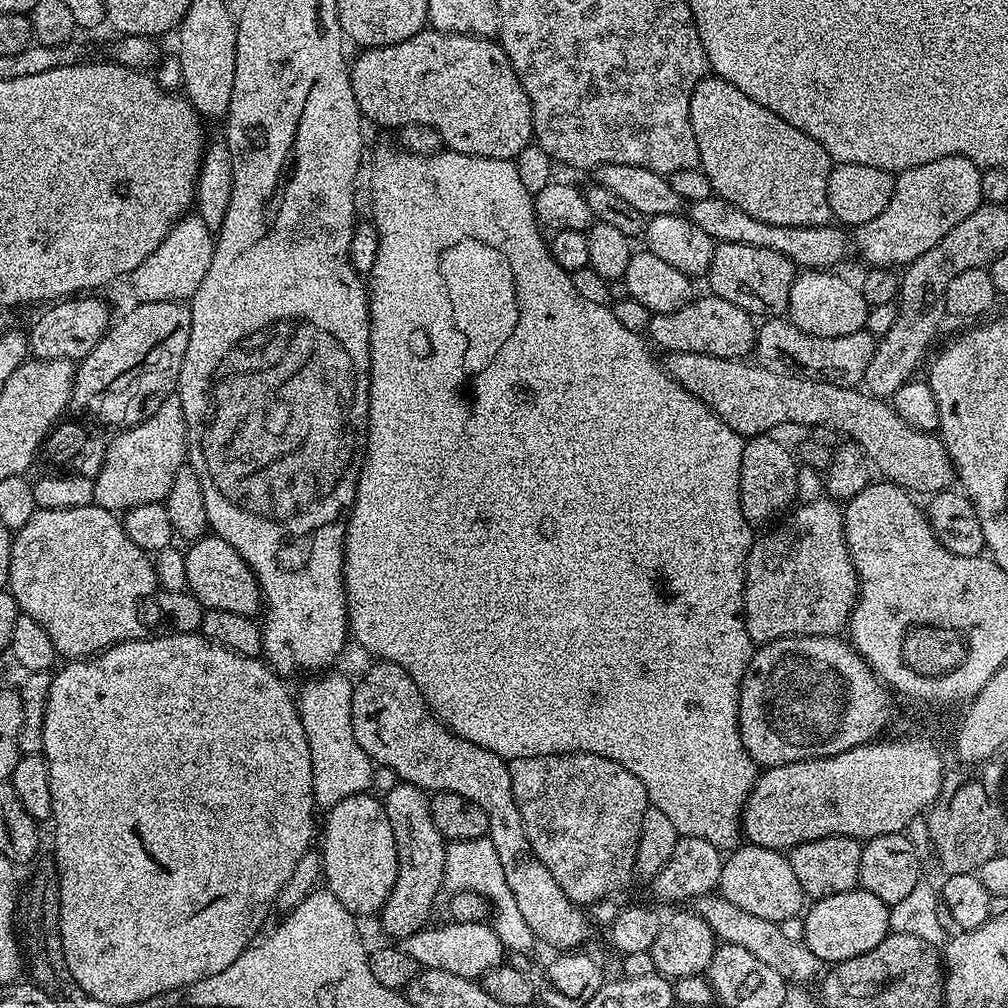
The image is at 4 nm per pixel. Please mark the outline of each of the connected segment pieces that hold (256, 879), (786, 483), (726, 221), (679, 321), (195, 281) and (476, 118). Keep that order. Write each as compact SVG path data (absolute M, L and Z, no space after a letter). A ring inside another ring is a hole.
M167 634L156 636L153 640L141 638L127 640L121 644L113 644L111 648L89 656L83 660L73 660L65 663L65 668L52 677L52 685L48 687L48 701L46 702L46 718L44 719L44 751L42 753L50 770L50 794L52 795L51 823L56 824L56 872L60 886L60 932L62 950L65 954L66 966L74 976L74 981L88 995L93 995L102 1002L118 1003L125 1006L128 1003L144 1002L148 998L162 994L164 991L187 989L189 984L198 982L202 978L210 978L218 974L218 970L226 970L238 954L247 950L261 935L260 927L268 916L268 911L277 903L281 888L291 878L298 860L309 851L312 840L312 810L314 803L311 786L311 756L310 746L307 745L306 734L303 732L300 721L297 701L293 693L283 684L281 677L263 659L254 656L243 656L229 648L218 646L213 640L208 640L199 634Z
M773 435L754 436L745 441L742 469L739 471L739 505L742 506L742 514L750 524L759 526L772 519L775 521L795 503L798 492L798 469L795 455L793 453L791 455L780 441L774 439Z
M715 194L710 198L702 198L702 202L687 205L686 215L699 228L706 230L713 242L738 242L742 246L778 250L778 254L786 254L786 258L790 258L800 270L835 269L835 264L848 252L848 240L850 244L849 233L847 236L844 233L847 231L835 223L829 222L822 226L774 226L770 222L762 222L762 218L754 218L754 214L746 214L746 210L738 210L734 202L726 202Z
M697 295L689 304L682 306L682 310L658 312L651 319L648 324L649 333L647 332L650 340L652 335L651 343L657 349L664 348L668 352L693 352L739 360L747 357L747 352L749 355L756 346L758 324L753 313L734 306L734 302L726 302L726 298L721 296Z
M185 214L179 222L162 238L162 246L142 262L131 274L132 292L139 303L191 301L193 294L202 286L206 270L210 270L210 258L216 249L214 234L196 214Z
M425 30L414 34L414 38L406 38L406 42L398 42L394 46L382 46L381 48L366 48L359 53L357 60L353 59L350 64L352 74L352 89L354 98L360 107L360 115L365 121L373 120L384 128L399 130L403 124L425 124L434 126L438 134L444 140L444 148L461 152L467 156L481 156L482 158L498 158L499 160L515 161L523 148L533 143L532 135L532 107L528 101L526 90L518 82L518 74L510 62L510 58L504 52L504 47L495 39L482 36L467 36L461 32L438 32Z

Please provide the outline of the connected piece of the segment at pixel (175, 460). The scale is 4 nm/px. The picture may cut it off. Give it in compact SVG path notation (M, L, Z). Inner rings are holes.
M179 395L168 396L166 402L162 402L162 406L158 406L150 418L117 432L120 433L108 440L102 470L96 475L96 507L123 514L134 506L158 504L167 500L170 486L174 486L174 478L188 455L188 427Z

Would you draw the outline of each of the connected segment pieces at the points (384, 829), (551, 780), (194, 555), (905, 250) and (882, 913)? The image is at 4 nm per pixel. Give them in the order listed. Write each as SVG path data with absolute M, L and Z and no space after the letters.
M368 792L354 793L327 809L326 816L328 821L324 824L322 849L323 883L353 916L375 917L386 902L398 874L394 830L390 830L390 818L386 818L383 803Z
M563 752L553 756L518 758L508 761L508 769L510 770L510 786L514 790L514 802L518 802L518 814L522 814L522 826L526 830L526 838L530 838L530 846L534 850L534 854L538 858L542 858L542 866L546 866L546 870L550 870L550 874L554 874L554 882L558 882L558 886L562 886L566 898L577 902L590 902L596 896L602 900L600 864L604 864L604 860L612 860L612 856L616 856L616 852L620 852L620 836L632 836L632 832L639 832L642 826L642 814L650 806L646 786L642 782L638 782L638 778L634 778L634 774L630 774L630 770L626 770L626 766L605 756L589 752Z
M205 534L199 540L191 541L187 547L184 557L188 591L194 598L198 598L198 602L204 605L205 609L230 610L230 614L251 617L261 611L260 584L242 554L238 554L238 550L230 546L230 542L215 534Z
M947 156L899 173L886 210L855 229L854 240L864 251L865 265L873 268L907 266L922 258L930 246L938 246L962 218L970 218L970 214L980 208L984 200L981 171L970 158Z
M863 890L830 894L815 901L803 913L804 945L828 966L850 958L858 958L858 954L874 950L878 942L887 938L890 931L888 910L889 905L884 904L882 898L874 898L874 894Z

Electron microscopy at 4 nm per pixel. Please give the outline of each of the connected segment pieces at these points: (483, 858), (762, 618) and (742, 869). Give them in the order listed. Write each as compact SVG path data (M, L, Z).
M491 839L454 840L446 847L446 866L444 867L444 883L453 893L473 891L490 905L490 923L504 943L505 949L512 952L528 952L537 947L536 935L526 926L526 918L518 911L518 901L506 882L506 870L502 870L502 861L498 858L498 850L494 850Z
M821 498L816 501L801 503L799 506L793 507L776 526L777 528L773 532L768 532L765 536L757 535L748 550L748 561L744 564L744 629L750 634L753 645L756 646L768 644L770 641L783 636L837 635L841 631L839 628L843 629L852 619L852 609L855 608L860 594L860 577L856 575L856 568L852 564L852 559L848 553L848 543L844 533L843 507L831 498Z
M747 842L727 853L721 866L718 892L734 902L734 906L775 924L801 915L806 908L804 891L802 886L798 886L798 877L794 875L794 866L790 866L787 855L775 848L763 848Z

